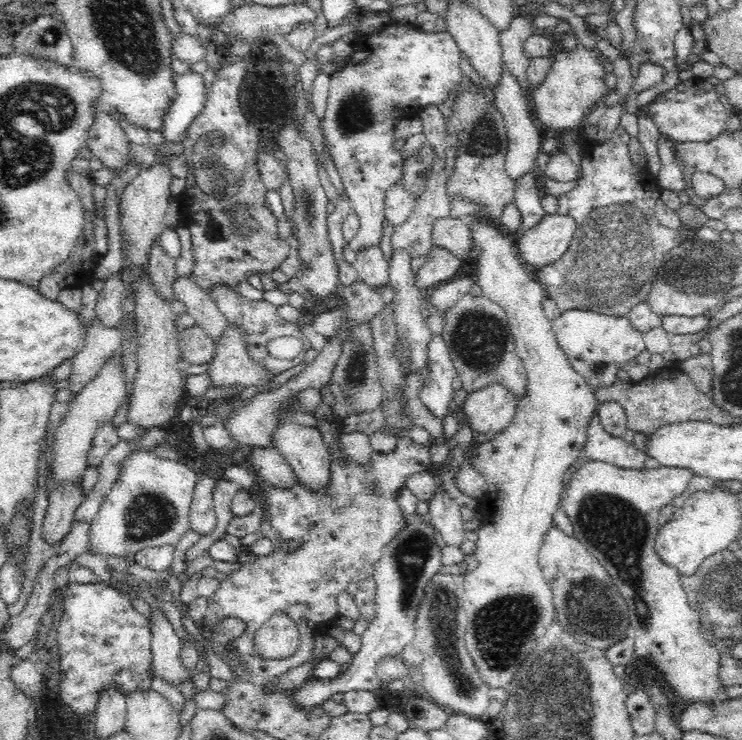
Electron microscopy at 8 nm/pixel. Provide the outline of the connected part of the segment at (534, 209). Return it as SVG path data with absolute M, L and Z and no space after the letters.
M534 170L515 180L513 203L522 215L521 230L523 231L536 226L547 214L540 203L544 192L543 187L536 184L536 174L538 172Z

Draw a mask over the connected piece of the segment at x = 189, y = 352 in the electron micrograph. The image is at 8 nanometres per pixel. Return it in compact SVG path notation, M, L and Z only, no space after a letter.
M193 325L178 331L182 358L190 364L206 364L215 357L216 345L202 327Z

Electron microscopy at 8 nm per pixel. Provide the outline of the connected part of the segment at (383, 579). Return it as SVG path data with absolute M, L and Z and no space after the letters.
M407 514L406 526L402 532L392 538L388 546L384 546L381 558L376 564L373 576L376 582L376 616L367 626L361 637L360 651L352 656L344 670L331 679L310 679L296 689L294 705L302 709L311 709L320 705L333 694L344 694L353 690L377 689L382 680L376 674L376 664L384 657L398 657L401 651L413 643L415 638L416 613L425 593L428 582L440 571L442 565L441 549L436 544L435 535L438 532L424 522L420 514Z

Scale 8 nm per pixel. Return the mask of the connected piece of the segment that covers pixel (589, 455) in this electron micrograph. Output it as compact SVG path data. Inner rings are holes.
M594 413L587 428L587 441L583 448L587 459L606 462L625 469L644 469L647 454L622 437L614 437L606 432L600 423L598 413Z

